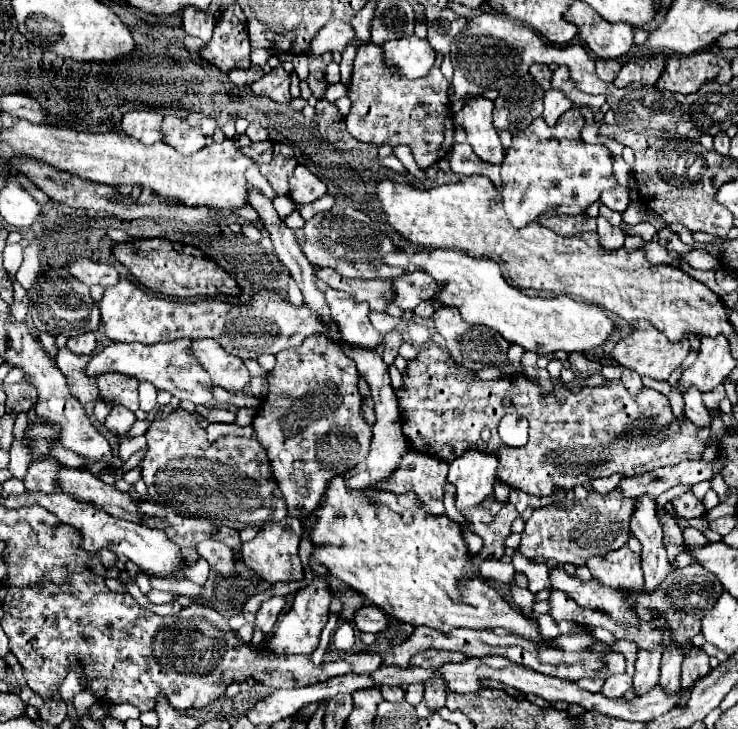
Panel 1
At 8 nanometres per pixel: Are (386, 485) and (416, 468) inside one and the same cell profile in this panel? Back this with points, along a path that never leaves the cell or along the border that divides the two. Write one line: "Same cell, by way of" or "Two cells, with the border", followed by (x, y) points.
Same cell, by way of (419, 471)

